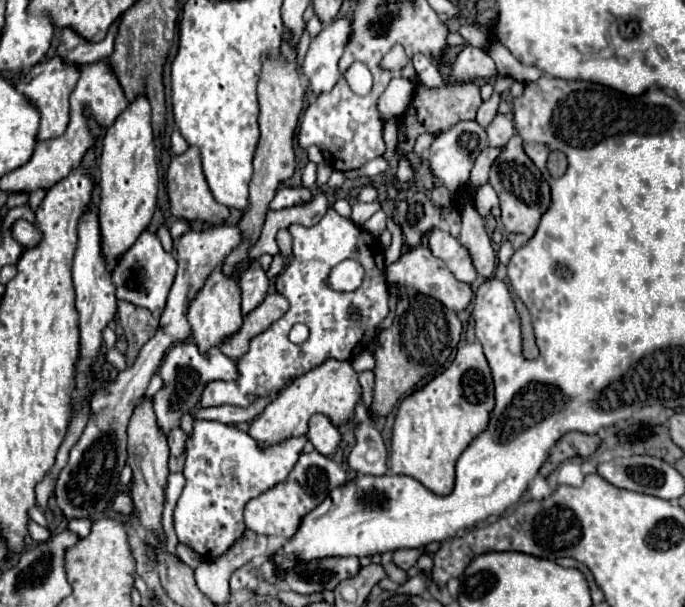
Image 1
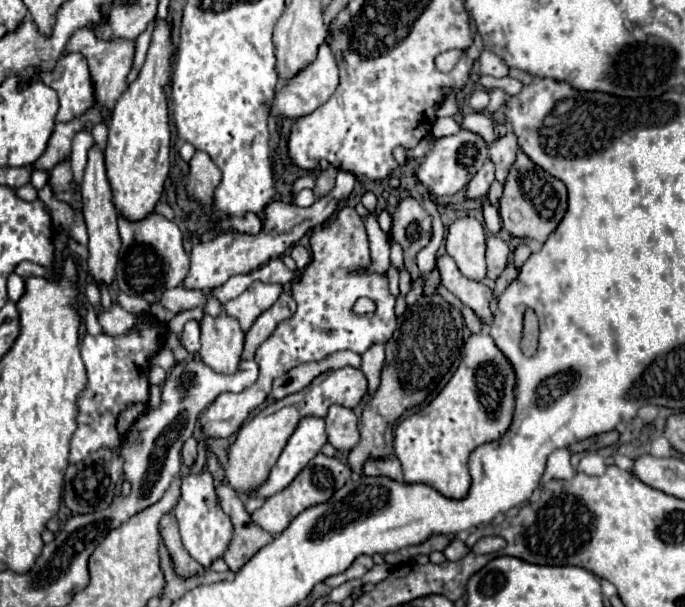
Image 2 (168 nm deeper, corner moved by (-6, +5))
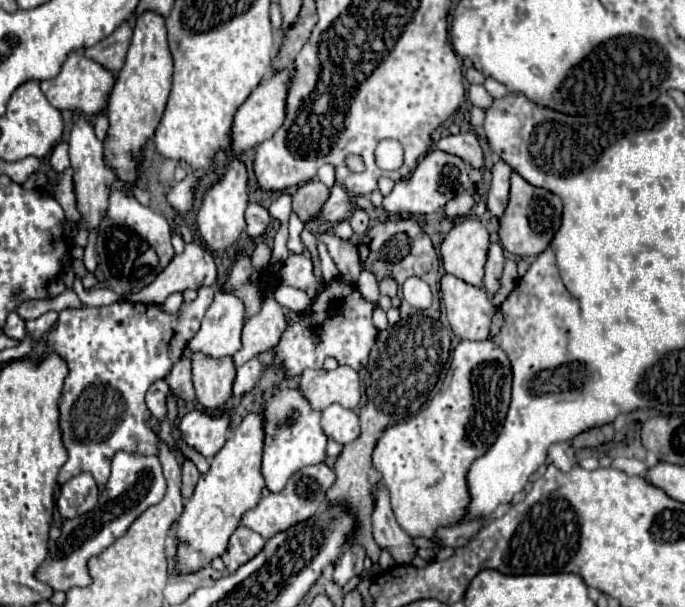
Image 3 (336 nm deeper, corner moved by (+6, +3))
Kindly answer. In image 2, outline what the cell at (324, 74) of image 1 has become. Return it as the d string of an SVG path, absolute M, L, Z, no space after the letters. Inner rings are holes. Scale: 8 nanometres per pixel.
M322 42L318 48L318 58L304 68L298 76L294 76L292 80L284 82L284 86L276 88L276 96L270 102L270 114L280 116L280 118L300 118L304 114L314 112L318 106L322 106L338 88L340 84L340 74L338 74L338 58L334 48L328 42Z

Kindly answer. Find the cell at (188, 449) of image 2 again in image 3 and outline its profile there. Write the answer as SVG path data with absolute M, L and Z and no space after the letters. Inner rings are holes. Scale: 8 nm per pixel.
M186 460L182 464L182 498L184 500L188 500L194 494L194 488L196 488L198 478L200 478L198 468L190 460Z

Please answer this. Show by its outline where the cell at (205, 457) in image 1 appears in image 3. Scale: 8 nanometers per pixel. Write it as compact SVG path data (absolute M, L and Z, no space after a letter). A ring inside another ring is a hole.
M280 386L266 400L262 416L266 428L266 488L280 492L294 472L326 460L328 436L320 426L320 412L310 406L298 386Z

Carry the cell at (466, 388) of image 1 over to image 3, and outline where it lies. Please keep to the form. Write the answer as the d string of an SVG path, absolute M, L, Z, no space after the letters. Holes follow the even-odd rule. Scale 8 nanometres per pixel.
M462 340L452 352L452 364L448 368L442 390L430 400L428 408L422 410L416 418L384 430L384 434L376 444L372 466L382 474L382 480L390 494L394 516L400 528L408 536L434 538L438 528L456 526L464 520L470 502L466 474L472 462L482 454L486 454L488 448L496 442L508 412L510 388L512 388L512 368L506 352L492 340L482 342Z

